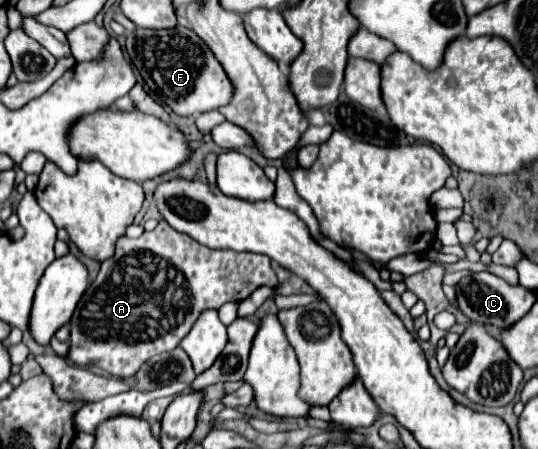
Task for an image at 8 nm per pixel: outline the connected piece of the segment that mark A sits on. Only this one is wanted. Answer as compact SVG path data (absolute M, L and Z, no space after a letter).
M162 220L152 232L144 232L136 240L120 238L114 258L102 262L98 278L88 286L70 320L70 360L74 364L96 364L112 376L128 378L136 374L142 362L150 356L174 350L204 310L218 310L226 302L242 302L260 286L278 286L278 278L268 256L234 250L210 250L186 234L172 230Z

